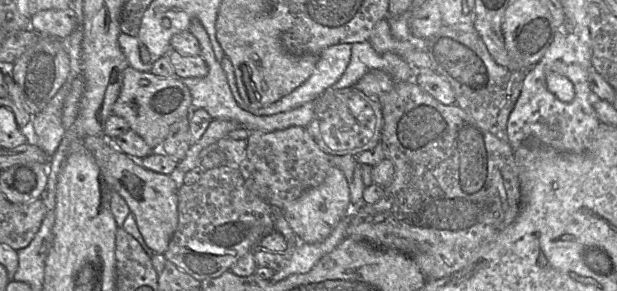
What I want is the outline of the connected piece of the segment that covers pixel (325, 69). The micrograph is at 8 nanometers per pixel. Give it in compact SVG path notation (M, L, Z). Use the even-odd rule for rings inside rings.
M342 43L325 48L319 55L314 72L303 84L278 101L248 112L255 116L269 116L314 101L343 75L351 58L351 47L352 44Z

